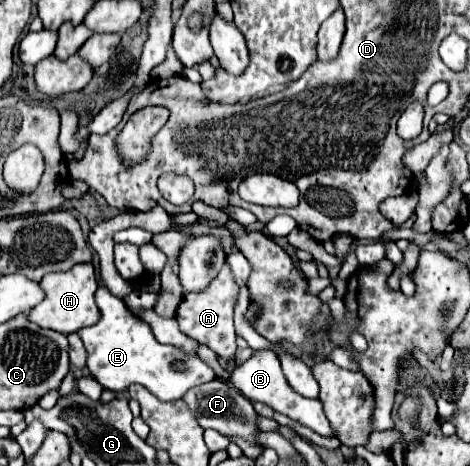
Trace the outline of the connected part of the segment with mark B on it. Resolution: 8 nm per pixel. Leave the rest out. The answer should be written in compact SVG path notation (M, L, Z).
M257 350L253 352L253 356L241 364L239 368L233 368L233 372L229 372L229 384L233 384L237 390L241 390L249 400L259 400L269 404L273 410L301 422L303 426L319 432L321 436L335 436L335 430L331 428L325 412L323 412L323 404L319 400L307 400L303 396L299 396L285 380L279 358L273 350Z

